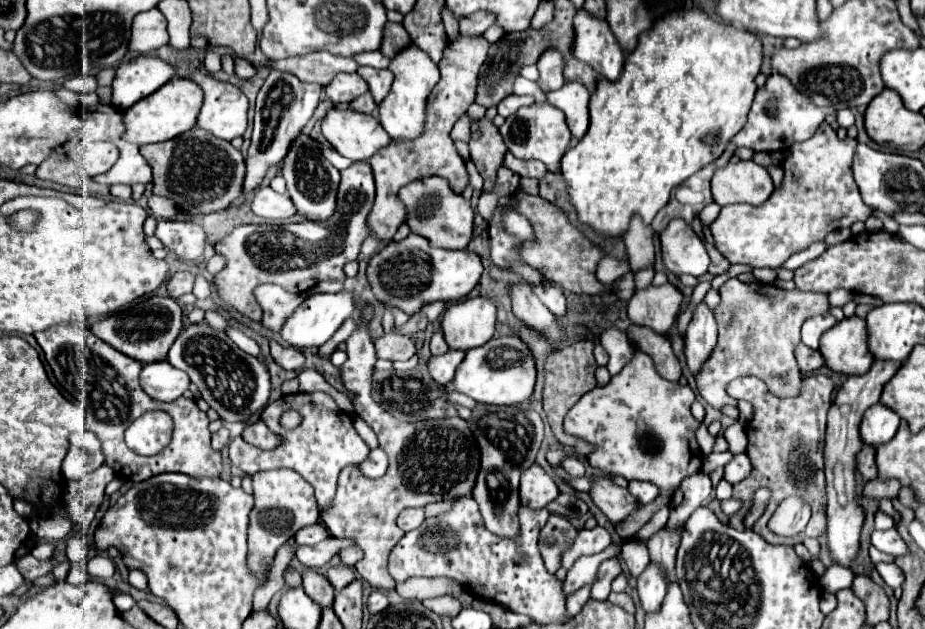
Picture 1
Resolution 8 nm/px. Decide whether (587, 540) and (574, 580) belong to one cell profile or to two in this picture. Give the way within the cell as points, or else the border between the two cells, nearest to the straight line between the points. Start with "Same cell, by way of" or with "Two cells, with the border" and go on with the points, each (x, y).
Two cells, with the border (568, 570), (572, 568), (572, 565), (581, 556), (590, 556), (601, 553), (612, 544)

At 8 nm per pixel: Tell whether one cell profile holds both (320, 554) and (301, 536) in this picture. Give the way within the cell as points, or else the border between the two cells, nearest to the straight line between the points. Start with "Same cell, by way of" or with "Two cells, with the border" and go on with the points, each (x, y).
Two cells, with the border (297, 546), (317, 545), (319, 542), (325, 541), (329, 536), (332, 535)

